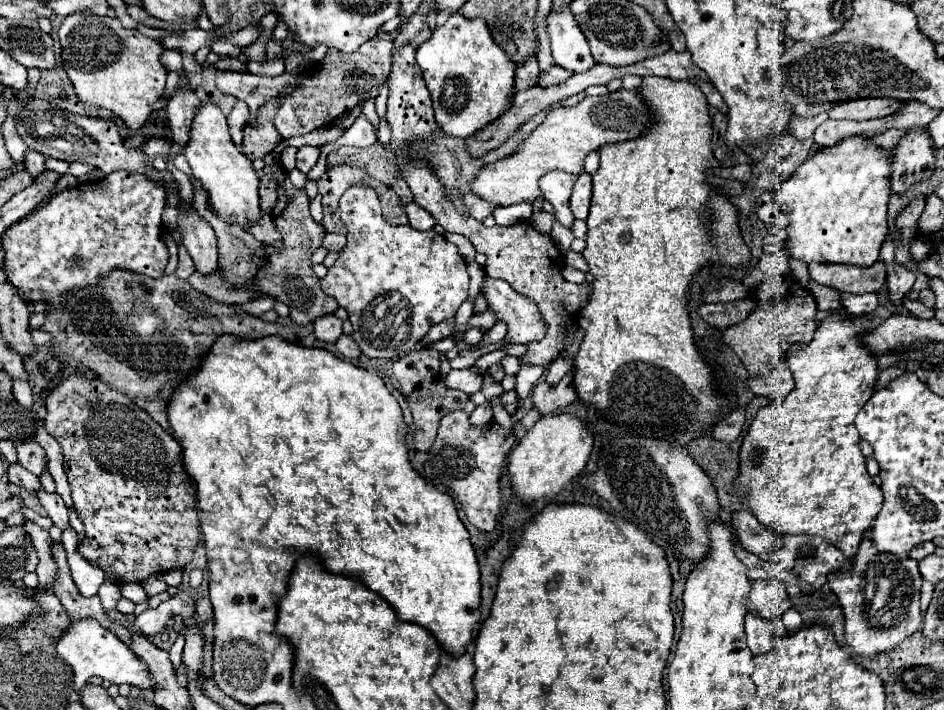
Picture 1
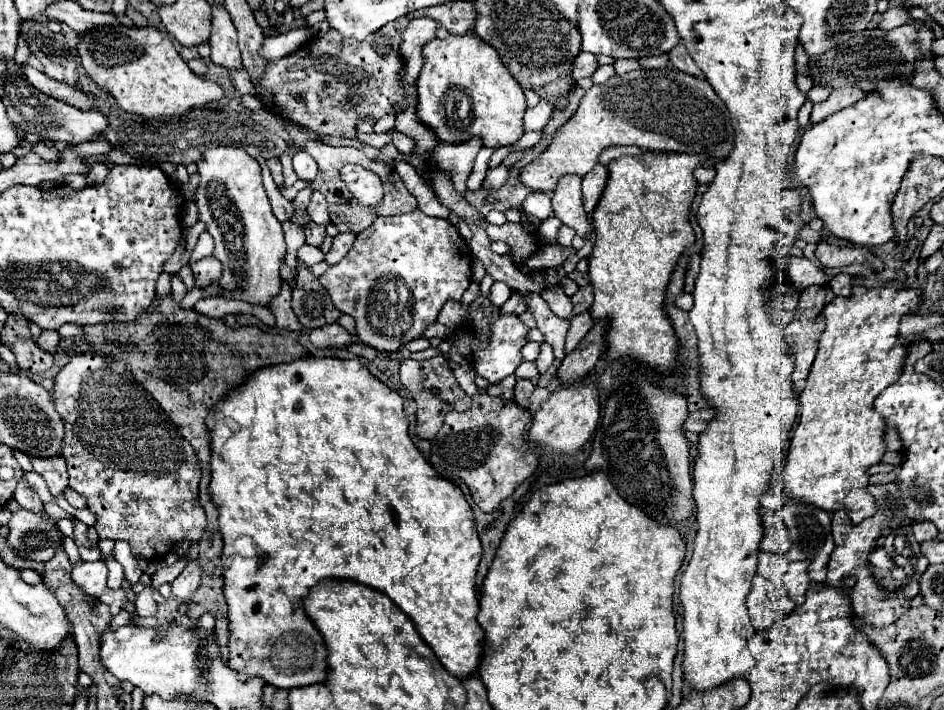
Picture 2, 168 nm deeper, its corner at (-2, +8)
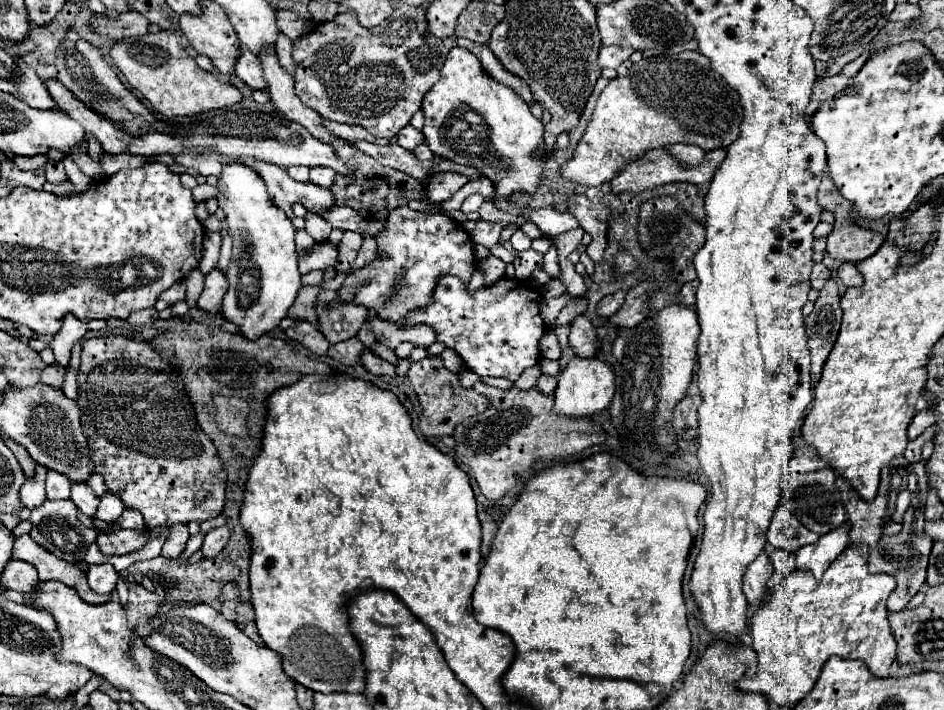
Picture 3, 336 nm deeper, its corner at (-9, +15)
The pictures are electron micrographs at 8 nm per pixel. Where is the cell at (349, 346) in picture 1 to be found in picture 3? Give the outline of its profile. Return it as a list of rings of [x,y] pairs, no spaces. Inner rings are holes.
[[[366,349],[362,353],[362,365],[372,375],[396,375],[396,367],[386,363],[386,361],[382,361],[382,359],[378,359],[374,353],[370,353],[370,349]]]

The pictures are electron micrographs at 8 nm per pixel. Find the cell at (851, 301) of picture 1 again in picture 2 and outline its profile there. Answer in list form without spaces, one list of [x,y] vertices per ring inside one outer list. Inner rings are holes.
[[[837,274],[831,278],[829,282],[829,288],[833,290],[835,296],[845,296],[849,298],[853,294],[853,280],[849,274]]]

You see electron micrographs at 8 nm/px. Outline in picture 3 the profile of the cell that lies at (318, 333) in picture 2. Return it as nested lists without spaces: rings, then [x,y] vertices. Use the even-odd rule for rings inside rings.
[[[354,337],[350,341],[342,341],[336,343],[328,349],[328,355],[336,361],[340,361],[344,367],[354,367],[360,361],[360,355],[364,351],[364,345]]]

